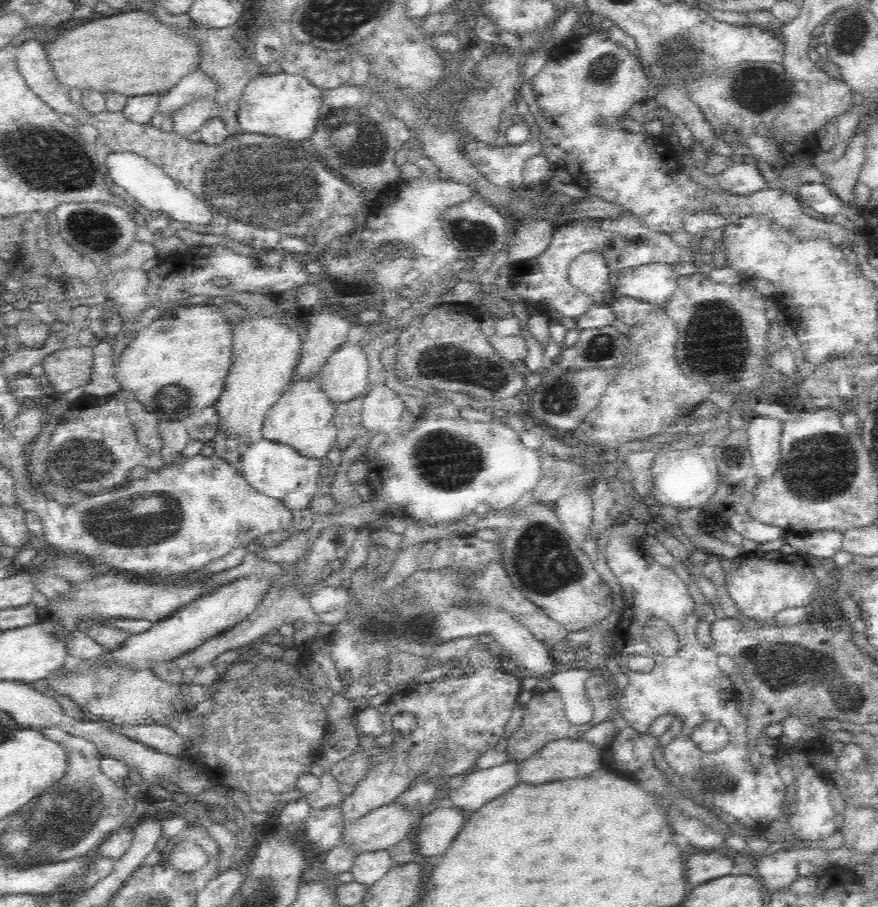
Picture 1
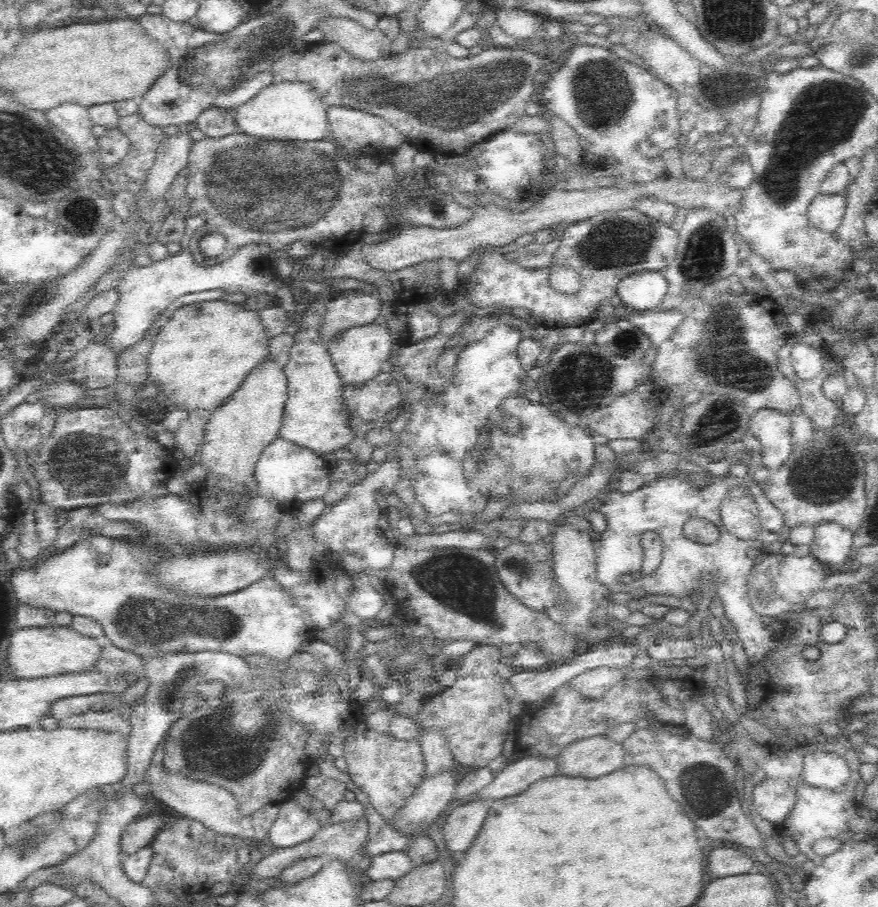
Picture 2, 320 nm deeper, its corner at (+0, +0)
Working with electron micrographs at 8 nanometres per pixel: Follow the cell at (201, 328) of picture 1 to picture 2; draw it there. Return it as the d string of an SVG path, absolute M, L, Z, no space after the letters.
M238 298L232 302L220 299L182 306L159 330L148 356L148 377L174 404L188 412L200 409L212 413L238 390L250 370L270 354L271 335L261 324L258 313L247 309Z

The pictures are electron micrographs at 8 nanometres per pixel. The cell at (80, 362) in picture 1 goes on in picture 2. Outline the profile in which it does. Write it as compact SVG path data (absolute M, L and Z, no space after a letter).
M92 340L86 349L62 364L63 377L85 389L106 388L117 383L117 355L103 342Z

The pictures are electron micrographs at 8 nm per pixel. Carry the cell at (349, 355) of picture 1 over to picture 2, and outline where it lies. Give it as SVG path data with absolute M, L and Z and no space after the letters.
M368 324L338 334L336 338L332 338L328 342L327 350L342 384L360 386L375 378L380 374L381 366L388 364L388 360L393 354L394 342L390 328L384 328L380 324Z

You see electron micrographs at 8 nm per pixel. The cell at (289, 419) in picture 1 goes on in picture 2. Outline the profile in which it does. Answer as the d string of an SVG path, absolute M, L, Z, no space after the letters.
M311 327L300 330L293 337L294 347L283 368L288 392L278 436L320 456L349 448L357 436L353 429L355 423L349 418L343 400L344 384L332 363L327 344L322 341L319 330Z

